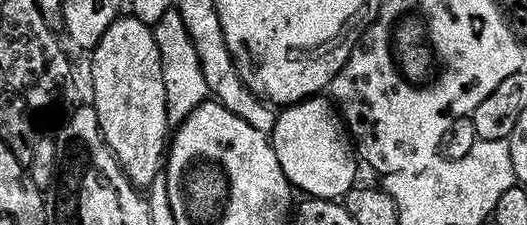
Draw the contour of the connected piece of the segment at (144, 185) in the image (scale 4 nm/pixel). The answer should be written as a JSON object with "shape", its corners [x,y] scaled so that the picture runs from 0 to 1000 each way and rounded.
{"shape":[[[231,76],[230,89],[207,116],[192,187],[184,196],[184,213],[175,222],[173,253],[176,253],[176,449],[173,449],[173,480],[188,511],[188,564],[211,653],[211,671],[220,689],[230,756],[245,782],[245,809],[258,840],[281,849],[288,840],[294,809],[307,800],[309,756],[317,733],[317,649],[324,627],[324,560],[321,498],[317,493],[317,387],[309,351],[309,262],[302,244],[302,191],[294,173],[290,129],[277,111],[273,93],[266,93],[262,76]]]}

